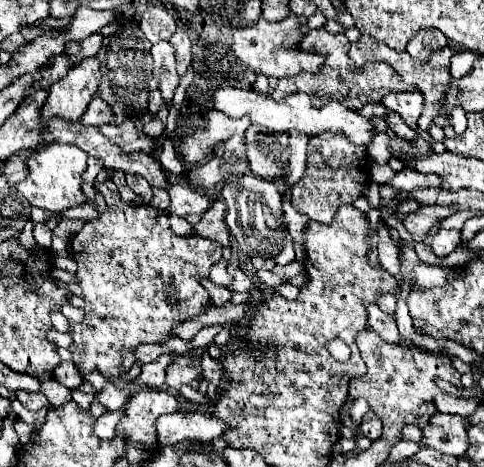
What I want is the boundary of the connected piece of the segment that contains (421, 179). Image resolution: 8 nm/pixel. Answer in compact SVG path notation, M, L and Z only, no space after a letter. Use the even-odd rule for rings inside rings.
M403 169L401 173L397 173L397 177L393 177L389 181L395 189L405 189L405 191L413 191L413 189L427 189L427 187L441 187L441 177L437 177L437 173L417 173L411 169Z

